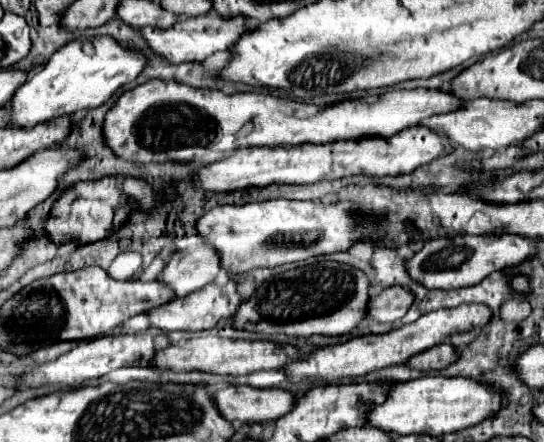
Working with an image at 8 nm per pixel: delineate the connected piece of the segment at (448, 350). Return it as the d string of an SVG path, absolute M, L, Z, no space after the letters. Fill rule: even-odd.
M440 344L408 360L408 366L416 370L442 370L458 360L458 348L452 344Z

